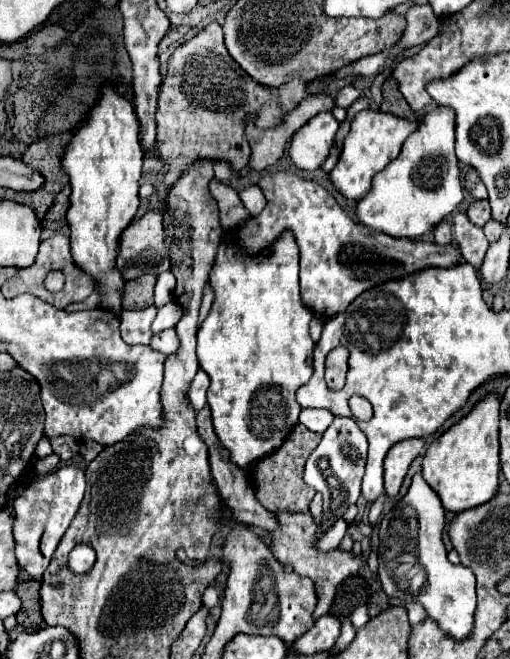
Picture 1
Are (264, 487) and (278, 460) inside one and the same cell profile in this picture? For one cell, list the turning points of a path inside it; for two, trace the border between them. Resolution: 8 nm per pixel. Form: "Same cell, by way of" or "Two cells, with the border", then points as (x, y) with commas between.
Same cell, by way of (276, 483)

